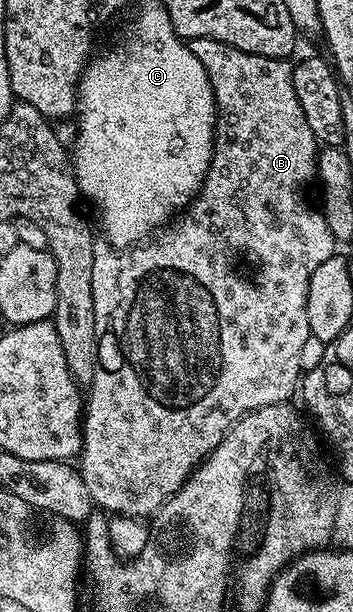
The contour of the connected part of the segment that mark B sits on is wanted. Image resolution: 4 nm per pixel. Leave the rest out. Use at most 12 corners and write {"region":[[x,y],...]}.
{"region":[[192,40],[202,189],[94,241],[80,471],[158,511],[303,375],[335,255],[294,64]]}

